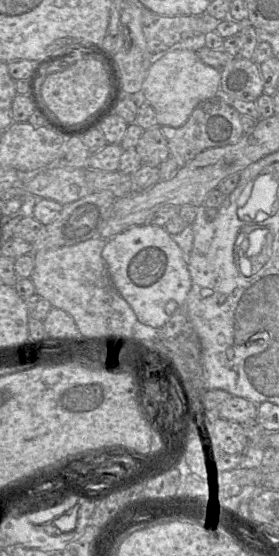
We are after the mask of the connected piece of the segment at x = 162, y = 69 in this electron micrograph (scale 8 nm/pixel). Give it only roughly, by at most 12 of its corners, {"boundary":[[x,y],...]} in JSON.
{"boundary":[[196,51],[156,56],[141,88],[159,126],[177,128],[218,96]]}

